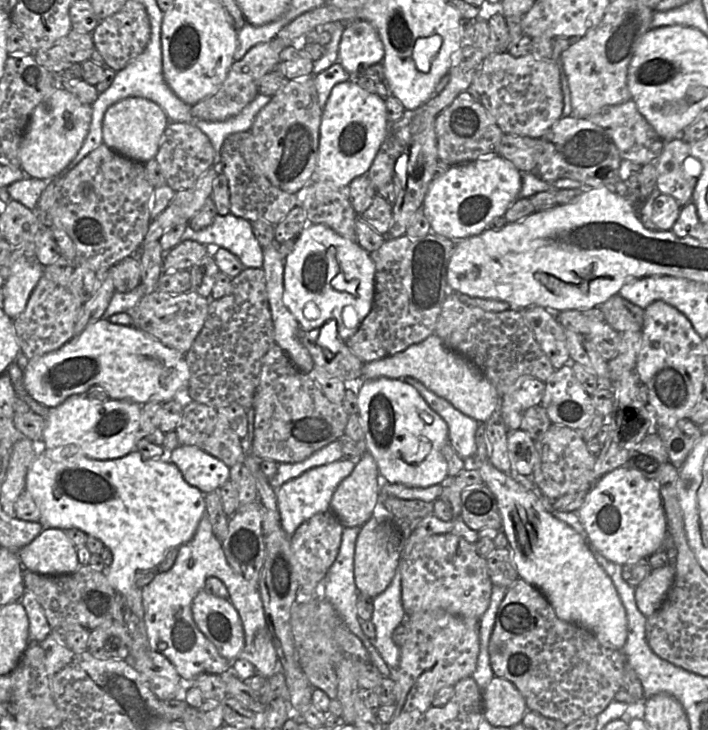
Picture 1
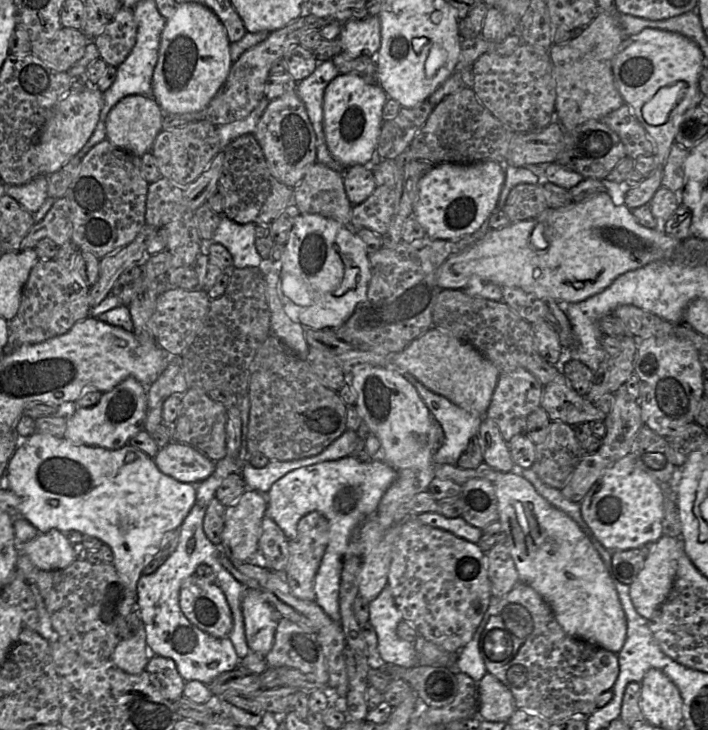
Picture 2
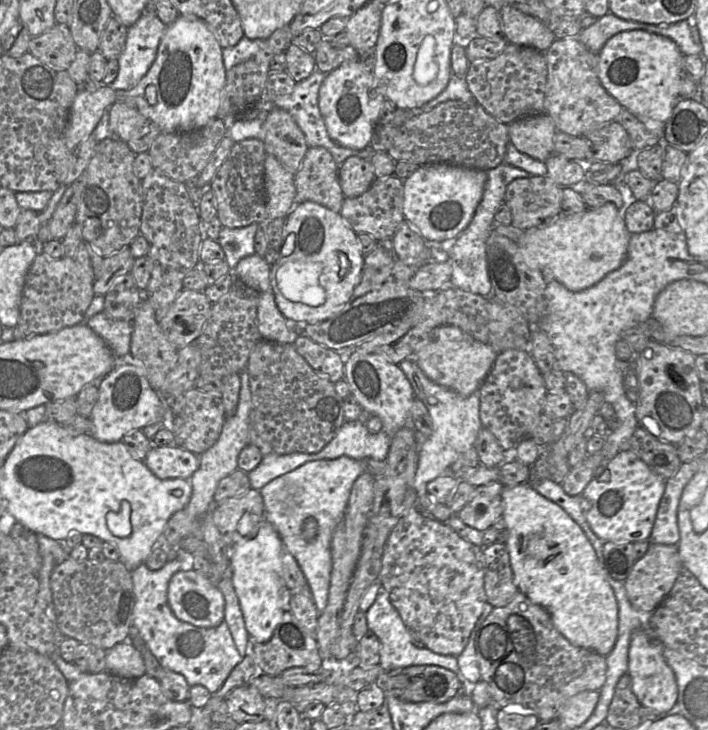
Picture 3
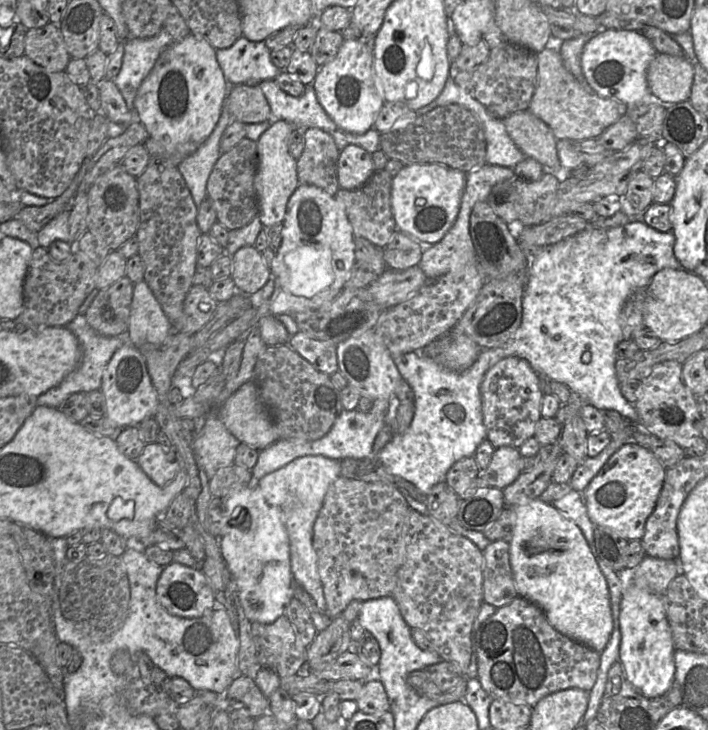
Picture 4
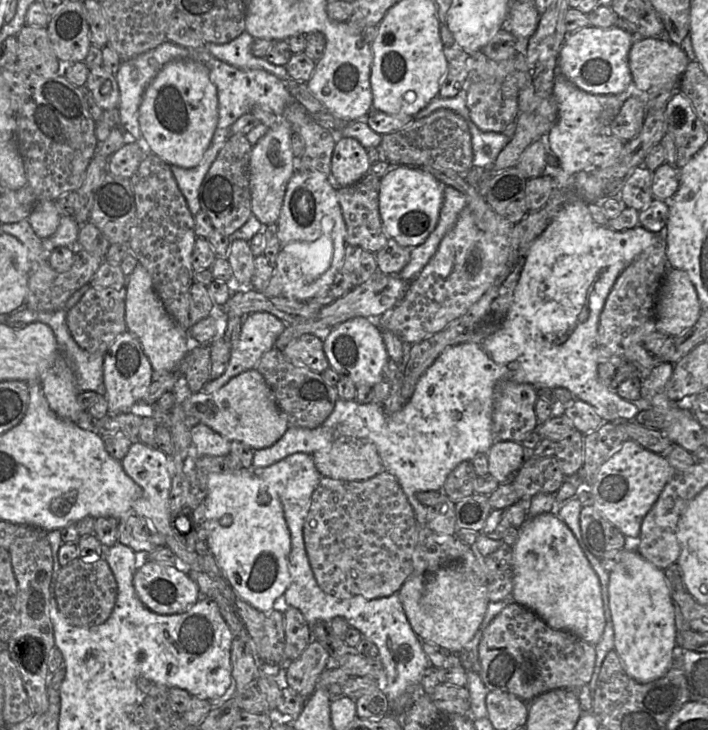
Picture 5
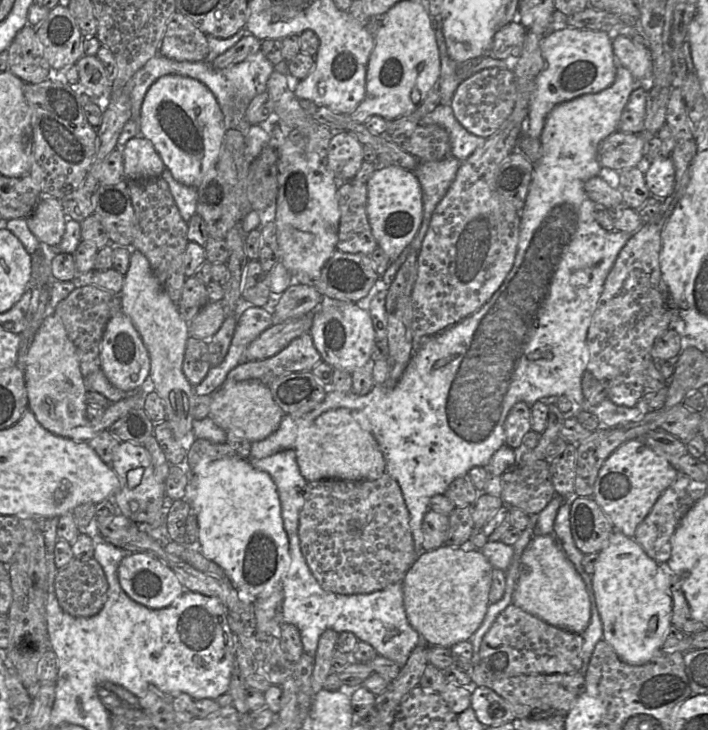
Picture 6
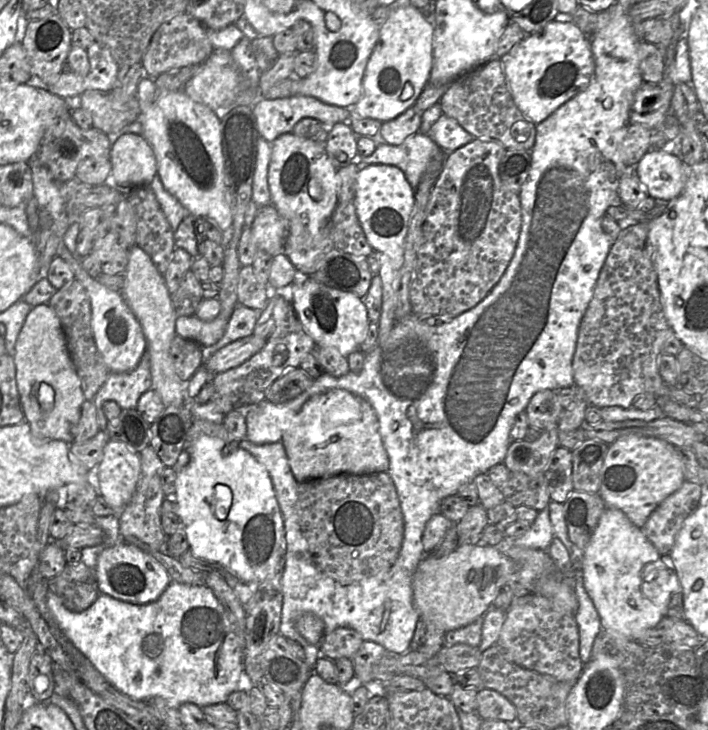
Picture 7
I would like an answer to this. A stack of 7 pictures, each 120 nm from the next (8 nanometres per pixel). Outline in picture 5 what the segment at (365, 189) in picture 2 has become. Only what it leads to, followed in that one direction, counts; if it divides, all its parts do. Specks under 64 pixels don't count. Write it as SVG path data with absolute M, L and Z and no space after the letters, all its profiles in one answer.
M341 137L336 142L331 165L335 184L350 186L365 177L370 167L368 150L357 139Z

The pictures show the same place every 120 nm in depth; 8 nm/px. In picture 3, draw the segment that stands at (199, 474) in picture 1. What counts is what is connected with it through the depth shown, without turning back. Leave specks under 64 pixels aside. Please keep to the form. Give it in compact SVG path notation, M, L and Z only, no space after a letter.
M176 445L153 446L148 451L144 463L160 479L181 478L190 480L198 469L199 456Z

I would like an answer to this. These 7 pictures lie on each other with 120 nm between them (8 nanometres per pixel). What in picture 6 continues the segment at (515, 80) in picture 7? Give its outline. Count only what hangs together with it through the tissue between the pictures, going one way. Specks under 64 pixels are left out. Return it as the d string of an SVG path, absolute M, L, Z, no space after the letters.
M555 25L541 42L544 68L538 75L526 119L526 133L540 138L548 114L560 103L598 93L615 80L617 60L608 32Z

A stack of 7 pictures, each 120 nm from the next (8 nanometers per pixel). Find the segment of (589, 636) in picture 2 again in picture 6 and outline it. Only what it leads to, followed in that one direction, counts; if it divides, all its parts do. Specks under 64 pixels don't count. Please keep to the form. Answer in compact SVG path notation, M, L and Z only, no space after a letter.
M554 534L534 535L521 555L512 604L550 625L581 634L591 619L585 583Z

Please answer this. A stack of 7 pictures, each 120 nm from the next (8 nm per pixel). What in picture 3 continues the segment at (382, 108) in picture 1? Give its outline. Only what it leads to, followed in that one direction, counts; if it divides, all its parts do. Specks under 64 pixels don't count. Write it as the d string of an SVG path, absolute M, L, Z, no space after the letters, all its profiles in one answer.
M360 60L345 62L326 74L319 89L319 108L330 137L338 144L362 150L371 142L383 108L385 88Z

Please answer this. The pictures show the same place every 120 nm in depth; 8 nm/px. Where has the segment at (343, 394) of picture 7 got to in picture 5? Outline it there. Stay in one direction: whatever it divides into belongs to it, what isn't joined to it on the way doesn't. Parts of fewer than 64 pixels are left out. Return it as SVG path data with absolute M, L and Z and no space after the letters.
M340 437L312 456L322 477L360 481L385 471L376 447L366 439Z

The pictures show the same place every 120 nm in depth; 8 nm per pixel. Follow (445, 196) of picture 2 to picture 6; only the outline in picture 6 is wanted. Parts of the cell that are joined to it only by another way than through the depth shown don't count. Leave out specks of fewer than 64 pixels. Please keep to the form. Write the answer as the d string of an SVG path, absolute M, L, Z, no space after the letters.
M388 165L377 169L367 181L367 216L374 238L380 247L394 262L409 245L418 233L423 220L423 198L420 182L414 171L396 165Z

